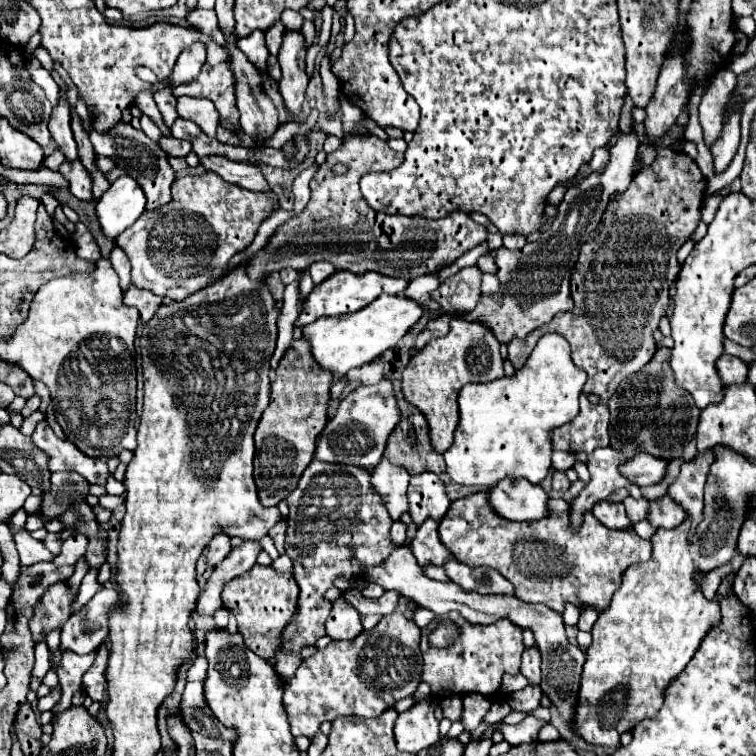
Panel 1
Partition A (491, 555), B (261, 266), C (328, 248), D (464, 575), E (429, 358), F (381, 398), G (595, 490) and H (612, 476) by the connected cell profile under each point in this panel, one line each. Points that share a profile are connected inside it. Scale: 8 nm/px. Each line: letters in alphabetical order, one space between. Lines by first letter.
A
B C
D
E
F
G H

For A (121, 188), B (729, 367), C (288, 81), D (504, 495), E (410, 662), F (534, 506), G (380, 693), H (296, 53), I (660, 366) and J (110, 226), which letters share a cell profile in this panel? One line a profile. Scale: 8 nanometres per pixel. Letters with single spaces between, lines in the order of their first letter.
A J
B
C H
D F
E G
I

